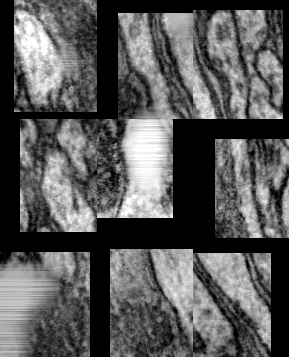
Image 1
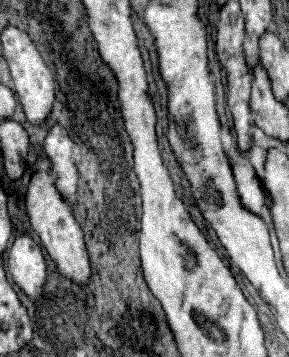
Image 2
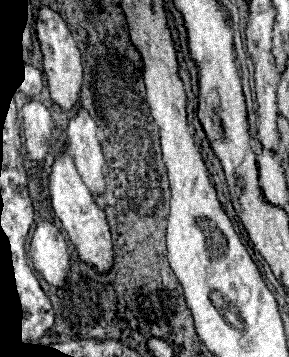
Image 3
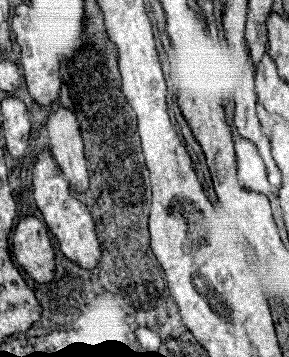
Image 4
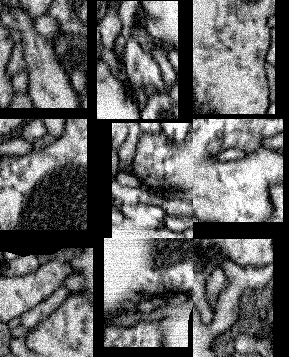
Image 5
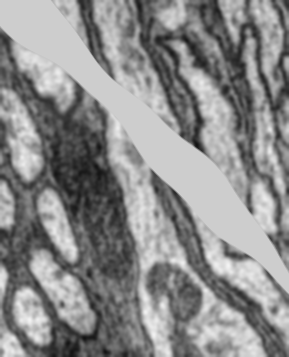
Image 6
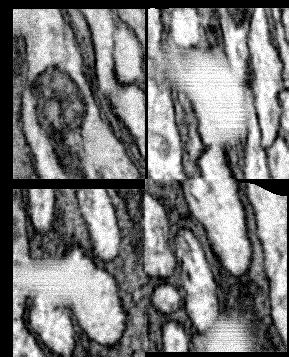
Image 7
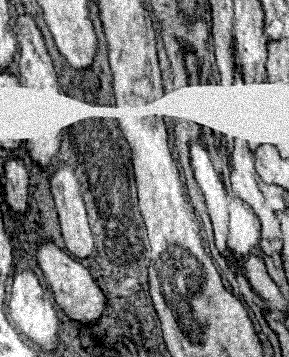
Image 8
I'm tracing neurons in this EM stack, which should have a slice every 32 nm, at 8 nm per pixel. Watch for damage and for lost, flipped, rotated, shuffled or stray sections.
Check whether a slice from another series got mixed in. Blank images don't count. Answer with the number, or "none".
5

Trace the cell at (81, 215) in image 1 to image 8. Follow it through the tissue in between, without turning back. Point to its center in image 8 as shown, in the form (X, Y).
(77, 292)

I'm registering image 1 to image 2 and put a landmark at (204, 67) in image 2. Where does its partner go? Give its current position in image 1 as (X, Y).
(197, 72)

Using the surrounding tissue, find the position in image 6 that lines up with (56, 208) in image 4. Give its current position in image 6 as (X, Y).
(49, 275)

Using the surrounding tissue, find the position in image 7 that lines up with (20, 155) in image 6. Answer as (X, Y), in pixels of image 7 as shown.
(194, 297)

